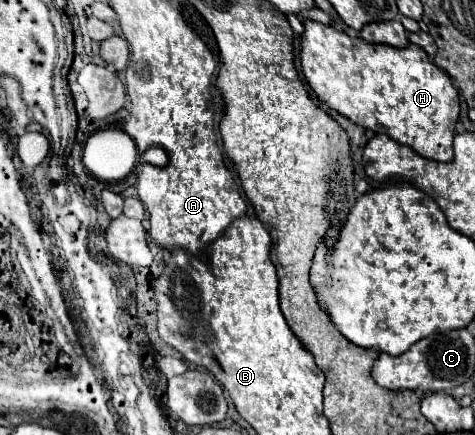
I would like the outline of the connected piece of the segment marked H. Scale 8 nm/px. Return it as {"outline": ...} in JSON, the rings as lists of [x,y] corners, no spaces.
{"outline":[[[303,21],[305,33],[301,35],[301,69],[305,81],[313,93],[325,101],[331,109],[349,117],[353,123],[371,129],[375,133],[387,133],[401,145],[409,145],[415,153],[433,161],[453,159],[453,135],[455,123],[459,119],[459,95],[453,87],[449,75],[433,65],[421,47],[407,45],[403,49],[367,43],[359,37],[349,37],[337,31],[333,25],[323,25],[317,21]]]}

